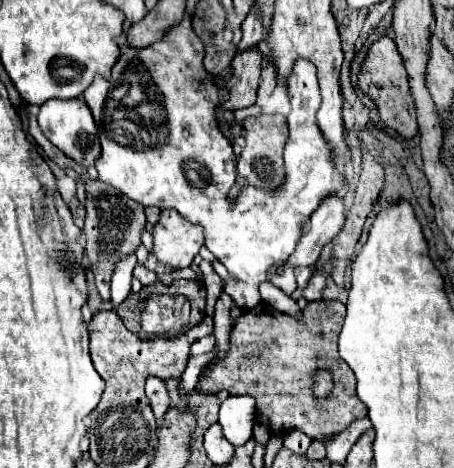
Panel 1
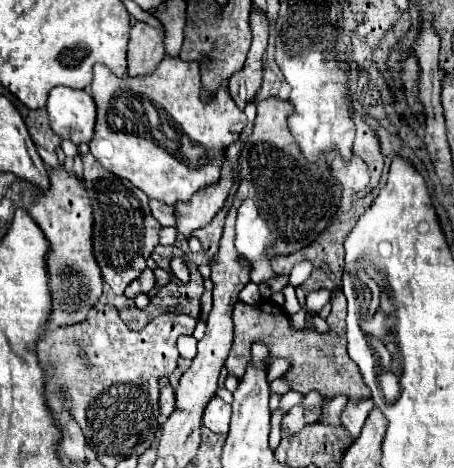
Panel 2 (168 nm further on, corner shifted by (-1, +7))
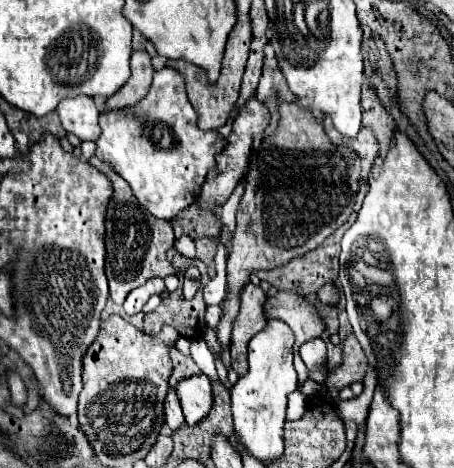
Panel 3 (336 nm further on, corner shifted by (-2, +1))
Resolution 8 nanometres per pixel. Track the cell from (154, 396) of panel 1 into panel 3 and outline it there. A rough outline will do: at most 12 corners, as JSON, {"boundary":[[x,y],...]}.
{"boundary":[[173,388],[165,398],[165,422],[171,430],[185,424]]}

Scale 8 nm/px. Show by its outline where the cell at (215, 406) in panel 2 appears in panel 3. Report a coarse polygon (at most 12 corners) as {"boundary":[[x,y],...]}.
{"boundary":[[205,374],[177,382],[185,422],[191,426],[211,410]]}

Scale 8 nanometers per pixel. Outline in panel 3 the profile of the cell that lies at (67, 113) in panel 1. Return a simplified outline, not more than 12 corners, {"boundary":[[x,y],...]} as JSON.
{"boundary":[[89,96],[57,106],[61,124],[79,140],[97,140],[99,110]]}

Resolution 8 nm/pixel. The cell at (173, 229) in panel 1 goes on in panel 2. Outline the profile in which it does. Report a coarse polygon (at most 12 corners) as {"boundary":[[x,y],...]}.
{"boundary":[[224,160],[218,184],[174,208],[178,236],[210,224],[232,188],[232,166]]}

